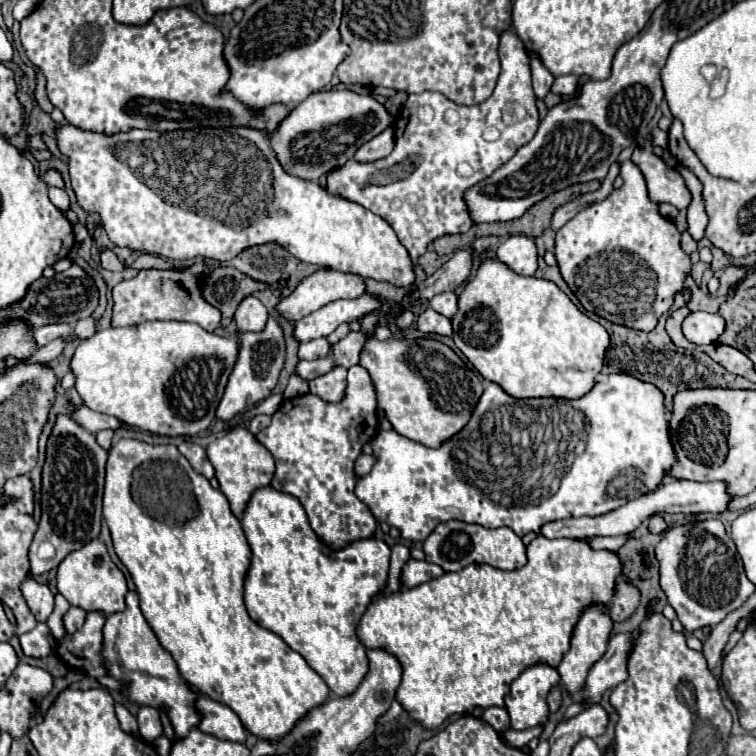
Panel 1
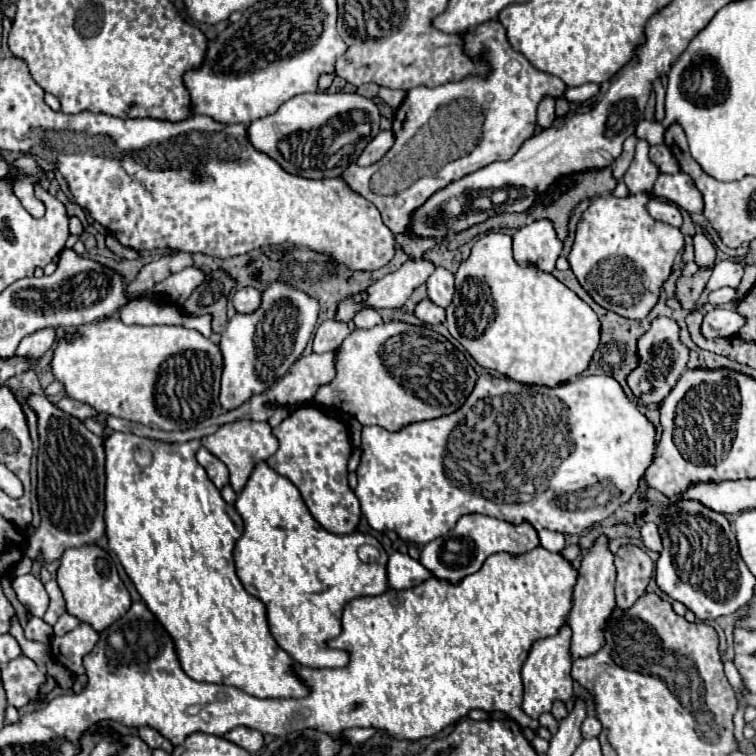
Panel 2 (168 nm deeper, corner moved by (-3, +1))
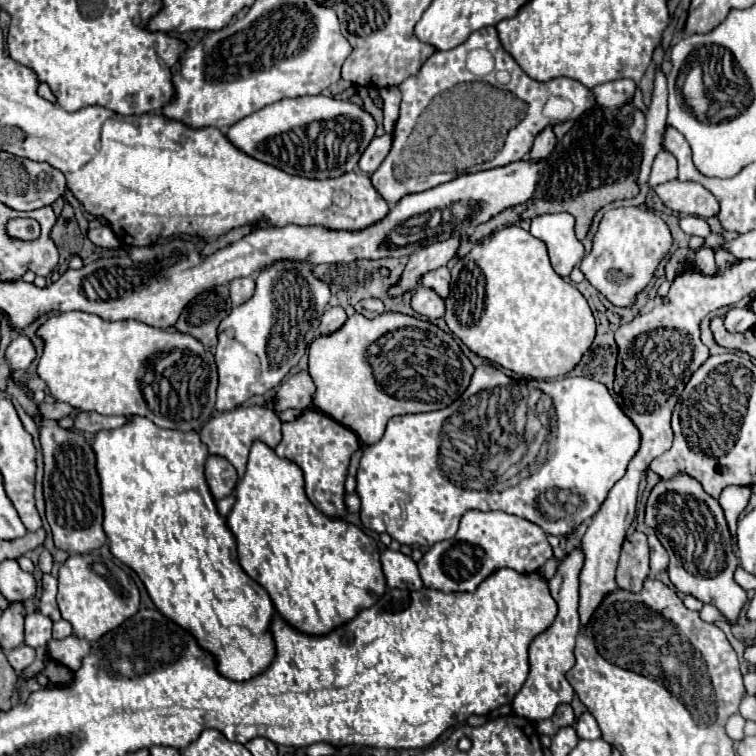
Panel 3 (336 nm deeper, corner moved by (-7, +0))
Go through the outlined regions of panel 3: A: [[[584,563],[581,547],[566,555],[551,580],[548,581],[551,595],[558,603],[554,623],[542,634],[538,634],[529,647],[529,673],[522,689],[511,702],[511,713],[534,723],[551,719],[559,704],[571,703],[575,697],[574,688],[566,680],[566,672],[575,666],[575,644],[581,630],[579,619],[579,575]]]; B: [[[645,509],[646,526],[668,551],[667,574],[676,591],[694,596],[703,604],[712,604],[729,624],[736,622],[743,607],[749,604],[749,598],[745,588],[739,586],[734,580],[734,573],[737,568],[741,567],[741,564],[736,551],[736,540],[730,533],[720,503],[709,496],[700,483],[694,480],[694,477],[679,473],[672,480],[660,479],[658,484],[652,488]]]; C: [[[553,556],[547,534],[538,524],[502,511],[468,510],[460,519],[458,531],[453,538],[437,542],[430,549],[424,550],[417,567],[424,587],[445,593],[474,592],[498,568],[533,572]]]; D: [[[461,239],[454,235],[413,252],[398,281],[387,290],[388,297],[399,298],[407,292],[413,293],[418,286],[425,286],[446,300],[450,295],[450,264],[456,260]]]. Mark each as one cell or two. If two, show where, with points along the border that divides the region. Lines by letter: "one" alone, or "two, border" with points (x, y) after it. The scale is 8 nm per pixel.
A: one
B: one
C: one
D: two, border (449, 266), (444, 265), (429, 271), (421, 279), (421, 285)

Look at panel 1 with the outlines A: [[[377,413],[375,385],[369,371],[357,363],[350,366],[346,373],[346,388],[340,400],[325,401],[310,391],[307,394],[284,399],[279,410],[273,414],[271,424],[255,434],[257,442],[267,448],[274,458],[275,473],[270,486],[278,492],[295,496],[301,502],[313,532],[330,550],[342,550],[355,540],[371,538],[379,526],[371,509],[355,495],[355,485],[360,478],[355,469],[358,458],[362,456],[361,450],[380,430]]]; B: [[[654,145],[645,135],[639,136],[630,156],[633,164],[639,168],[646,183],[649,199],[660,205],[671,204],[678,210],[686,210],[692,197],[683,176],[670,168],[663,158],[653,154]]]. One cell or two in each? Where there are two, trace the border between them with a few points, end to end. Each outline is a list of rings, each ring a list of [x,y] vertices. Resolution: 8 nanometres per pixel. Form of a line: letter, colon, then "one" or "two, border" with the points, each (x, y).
A: one
B: one

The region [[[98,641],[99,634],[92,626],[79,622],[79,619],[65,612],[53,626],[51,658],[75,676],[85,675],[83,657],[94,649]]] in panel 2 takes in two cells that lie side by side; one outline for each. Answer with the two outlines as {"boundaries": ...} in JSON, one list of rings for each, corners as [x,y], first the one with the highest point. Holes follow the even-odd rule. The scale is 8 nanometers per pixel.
{"boundaries":[[[[68,612],[63,613],[58,620],[56,620],[56,624],[53,626],[53,636],[63,636],[69,631],[75,629],[80,625],[79,619],[75,619]]],[[[80,622],[69,633],[53,636],[51,658],[70,670],[75,676],[85,675],[83,657],[88,655],[99,641],[99,634],[92,626]]]]}

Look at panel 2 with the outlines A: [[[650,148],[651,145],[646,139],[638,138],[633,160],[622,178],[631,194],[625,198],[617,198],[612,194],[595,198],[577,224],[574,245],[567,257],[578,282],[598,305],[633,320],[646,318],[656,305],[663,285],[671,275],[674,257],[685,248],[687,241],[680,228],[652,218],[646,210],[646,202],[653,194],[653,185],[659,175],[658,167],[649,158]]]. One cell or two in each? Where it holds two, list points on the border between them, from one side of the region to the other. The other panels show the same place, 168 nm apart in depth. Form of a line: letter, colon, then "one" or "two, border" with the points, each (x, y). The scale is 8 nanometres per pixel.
A: one

